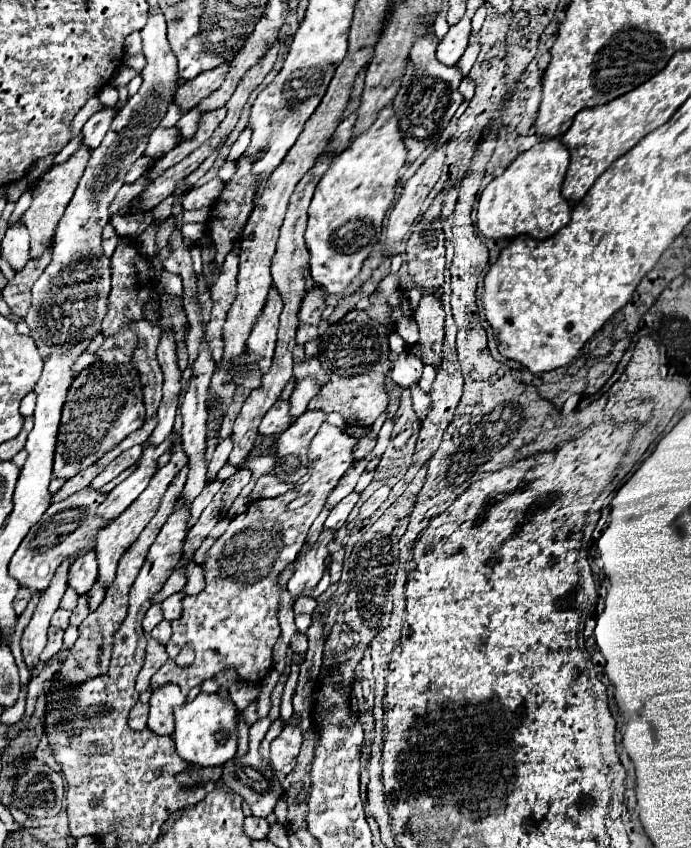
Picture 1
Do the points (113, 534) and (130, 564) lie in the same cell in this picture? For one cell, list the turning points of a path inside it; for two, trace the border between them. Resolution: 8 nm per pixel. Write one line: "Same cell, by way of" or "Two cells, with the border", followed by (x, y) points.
Two cells, with the border (112, 585), (123, 554), (133, 545), (133, 542), (137, 541), (141, 532), (144, 532)

